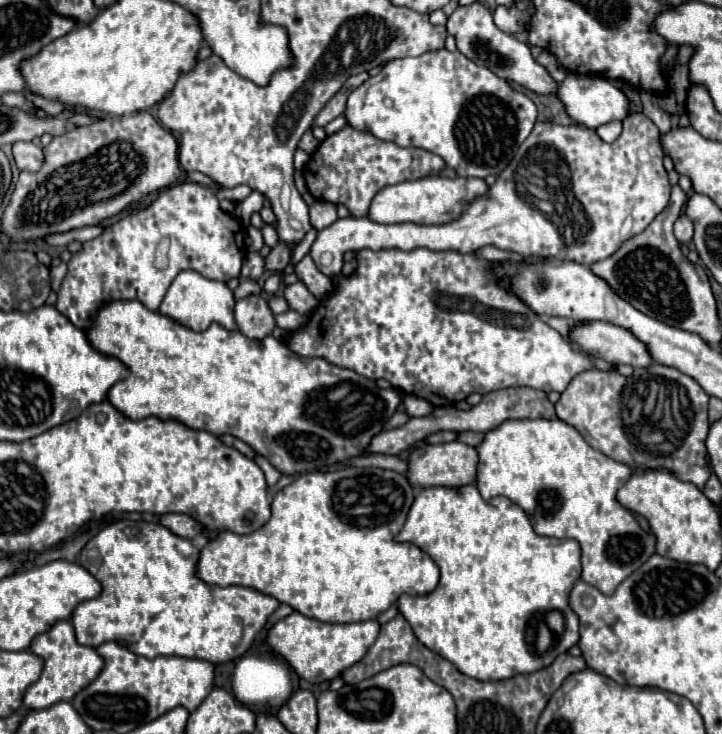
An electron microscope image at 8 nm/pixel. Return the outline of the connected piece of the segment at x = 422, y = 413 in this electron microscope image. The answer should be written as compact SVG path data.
M406 395L404 397L404 411L410 415L410 417L426 417L428 413L432 413L432 405L420 397L412 397L412 395Z

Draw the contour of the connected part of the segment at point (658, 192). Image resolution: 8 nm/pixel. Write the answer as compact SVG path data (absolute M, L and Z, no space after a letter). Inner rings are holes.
M630 113L622 135L614 143L604 143L588 127L536 123L514 165L498 175L488 195L470 203L458 221L446 225L384 225L368 217L346 217L318 231L310 257L324 275L338 275L346 251L412 251L426 247L472 253L484 245L494 245L528 257L570 259L590 267L614 255L626 239L642 233L668 205L670 183L658 137L660 131L644 113Z

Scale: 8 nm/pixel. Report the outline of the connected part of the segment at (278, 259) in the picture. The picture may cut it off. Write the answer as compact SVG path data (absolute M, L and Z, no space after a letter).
M278 243L268 255L266 255L266 259L264 259L264 269L266 271L282 271L286 265L288 265L288 261L290 261L290 249L286 247L286 245L282 245L282 243Z

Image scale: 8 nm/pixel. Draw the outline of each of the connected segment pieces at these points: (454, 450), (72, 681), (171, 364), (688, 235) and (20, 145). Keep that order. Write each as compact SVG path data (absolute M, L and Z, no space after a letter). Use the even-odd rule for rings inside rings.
M460 441L440 443L440 445L422 445L422 447L416 447L410 451L406 477L412 487L434 487L434 485L460 487L460 485L474 483L476 463L478 463L476 449L470 445L464 445Z
M58 621L56 625L52 625L50 631L36 635L32 639L30 651L44 659L44 669L40 679L32 683L24 693L26 709L46 709L60 701L72 701L72 697L78 691L82 691L86 685L90 685L96 679L96 675L104 665L102 657L92 647L84 647L76 641L74 627L70 621Z
M136 299L104 303L90 321L92 325L86 331L90 345L98 353L114 357L128 367L128 379L120 379L112 385L112 393L108 391L106 399L114 409L130 419L176 419L192 429L204 429L214 435L234 435L254 447L258 455L266 457L284 475L340 463L346 457L358 457L402 403L396 389L380 389L374 381L350 369L336 367L324 359L292 359L294 353L272 335L262 341L248 339L240 331L228 331L218 323L198 333L158 311L146 309Z
M680 215L678 221L674 223L674 235L680 243L688 243L692 241L692 221L686 217L686 215Z
M18 141L12 145L12 157L16 161L16 167L22 171L38 171L42 161L44 161L44 155L42 155L42 147L34 145L34 143L28 143L28 141Z

